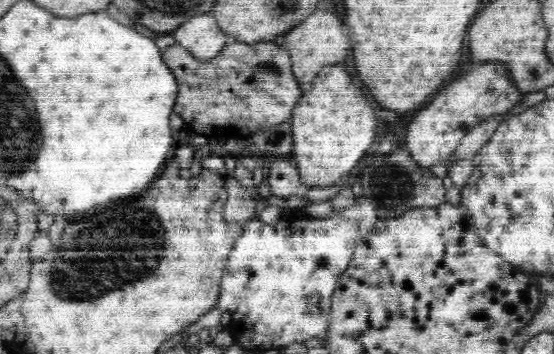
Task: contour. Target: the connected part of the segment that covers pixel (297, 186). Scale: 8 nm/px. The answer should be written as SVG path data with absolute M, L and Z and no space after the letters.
M291 157L273 161L268 177L270 193L279 198L293 197L304 192L303 182Z

